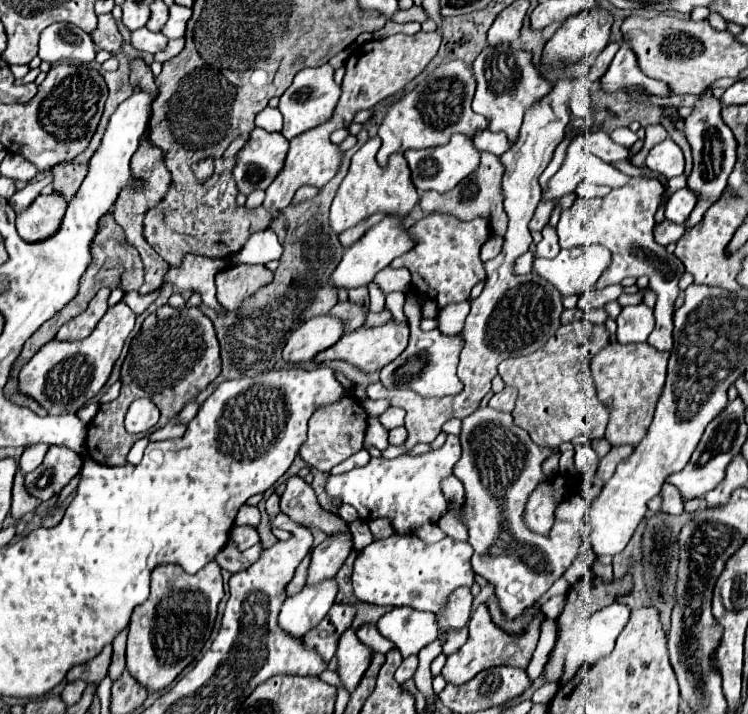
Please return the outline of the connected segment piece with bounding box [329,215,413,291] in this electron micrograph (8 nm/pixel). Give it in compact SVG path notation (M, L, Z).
M389 215L387 219L383 219L381 223L377 223L375 227L371 227L355 245L351 245L345 253L341 263L335 267L333 275L329 275L329 287L333 289L357 289L363 285L369 285L373 281L373 277L385 269L387 265L391 265L393 259L397 259L399 255L407 253L413 247L413 239L409 237L407 229L403 229L397 219L393 215Z

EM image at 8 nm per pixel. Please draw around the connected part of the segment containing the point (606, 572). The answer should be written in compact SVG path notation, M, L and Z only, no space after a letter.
M599 561L597 563L593 563L593 567L591 567L591 571L595 573L595 577L599 577L603 583L613 583L613 569L609 567L609 565L601 565Z

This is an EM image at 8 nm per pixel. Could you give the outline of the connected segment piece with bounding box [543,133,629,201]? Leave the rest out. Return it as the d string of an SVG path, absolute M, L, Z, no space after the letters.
M579 133L569 145L565 163L551 177L549 189L543 191L543 199L561 199L563 195L575 191L581 181L593 181L597 185L607 185L613 189L629 183L629 175L585 151L585 135L587 133Z

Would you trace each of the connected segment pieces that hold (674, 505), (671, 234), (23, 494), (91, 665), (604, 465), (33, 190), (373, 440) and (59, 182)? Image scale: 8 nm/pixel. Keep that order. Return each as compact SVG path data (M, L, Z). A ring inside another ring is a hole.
M665 483L663 489L661 489L661 497L663 497L663 507L661 507L661 511L673 513L673 515L683 513L685 501L681 499L681 493L677 491L677 487L671 487L671 483Z
M665 219L665 221L661 221L661 223L655 227L655 241L661 243L661 245L677 243L683 233L685 233L685 227L683 227L683 225L669 223L669 221Z
M17 471L15 475L15 485L13 485L13 505L11 505L11 515L15 521L19 521L23 515L29 511L35 511L39 505L39 499L31 497L25 487L23 487L23 473Z
M107 645L93 661L85 663L85 665L77 665L67 673L67 681L73 683L77 679L83 679L87 685L99 685L109 669L109 661L111 661L111 645Z
M621 445L621 447L611 447L611 451L601 459L599 469L597 469L597 477L601 477L603 481L609 481L613 477L613 471L617 469L617 465L621 461L627 459L627 455L633 453L631 445Z
M49 177L37 181L37 183L29 183L27 187L23 187L23 189L19 191L19 203L11 201L11 207L15 209L15 213L25 211L25 207L29 207L29 205L35 201L35 197L41 193L41 189L43 189L47 183L49 183Z
M371 417L371 419L369 419L369 427L367 427L365 445L367 445L367 447L377 447L377 449L385 451L385 449L389 447L387 437L389 437L389 431L385 431L385 429L377 423L377 419Z
M75 163L55 165L53 167L55 191L61 191L61 195L65 195L69 201L73 193L79 189L79 183L83 181L85 173L87 173L87 165L75 165Z

